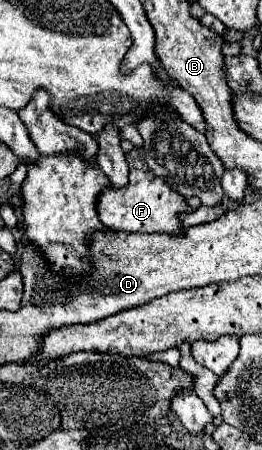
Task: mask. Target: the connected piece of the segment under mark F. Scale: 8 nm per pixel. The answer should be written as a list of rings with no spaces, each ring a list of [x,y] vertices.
[[[133,169],[129,173],[129,185],[123,189],[107,187],[99,197],[99,219],[105,227],[113,231],[127,231],[127,233],[167,233],[167,235],[183,235],[183,225],[179,215],[193,211],[185,197],[173,191],[161,177],[149,171]]]

